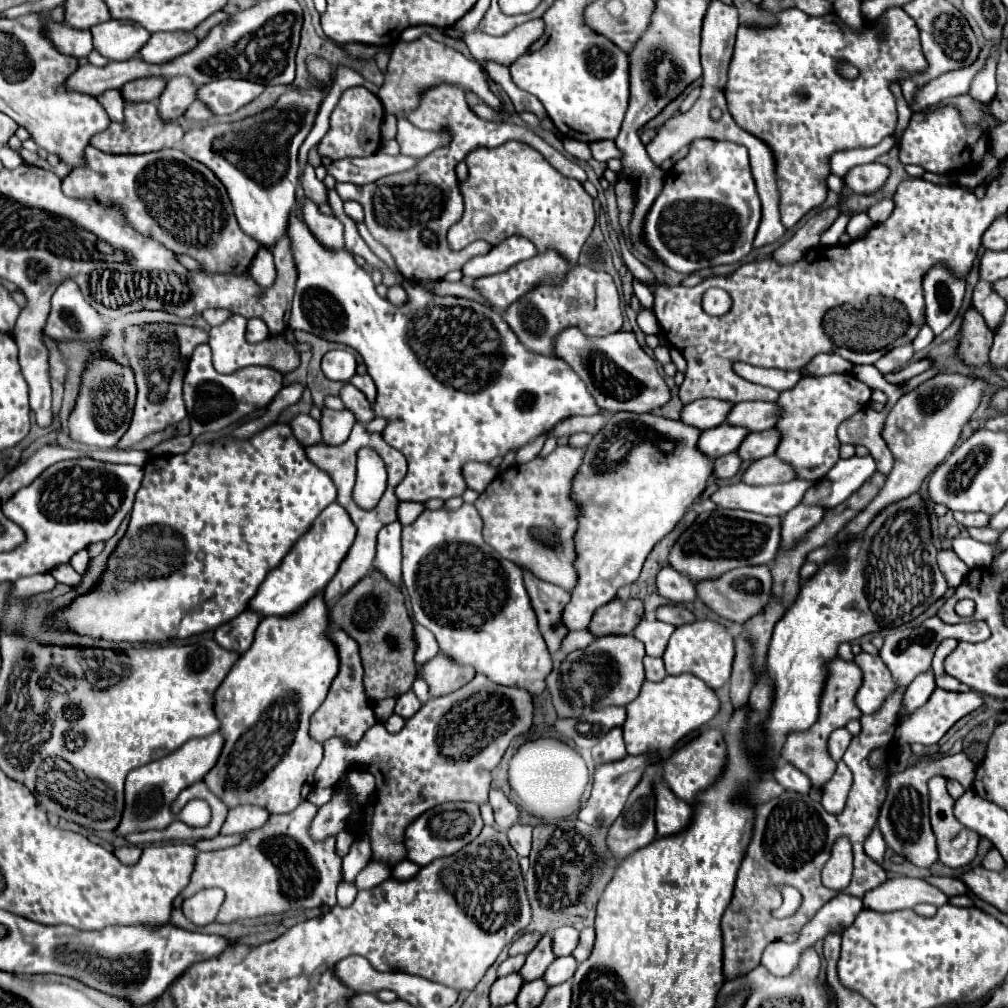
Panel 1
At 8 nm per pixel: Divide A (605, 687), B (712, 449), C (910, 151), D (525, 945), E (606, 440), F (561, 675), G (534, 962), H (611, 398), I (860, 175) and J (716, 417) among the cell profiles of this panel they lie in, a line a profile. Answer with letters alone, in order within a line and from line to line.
A F
B
C
D
E
G
H
I
J

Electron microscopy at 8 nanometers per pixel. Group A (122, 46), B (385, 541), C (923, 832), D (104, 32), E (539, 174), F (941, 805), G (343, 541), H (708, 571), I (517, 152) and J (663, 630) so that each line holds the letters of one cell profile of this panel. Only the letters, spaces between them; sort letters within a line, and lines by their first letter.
A D
B
C
E I
F
G
H
J

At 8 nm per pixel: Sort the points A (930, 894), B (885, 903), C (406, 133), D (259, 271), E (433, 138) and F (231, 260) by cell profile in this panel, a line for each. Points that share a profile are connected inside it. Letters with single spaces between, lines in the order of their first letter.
A B
C E
D
F

